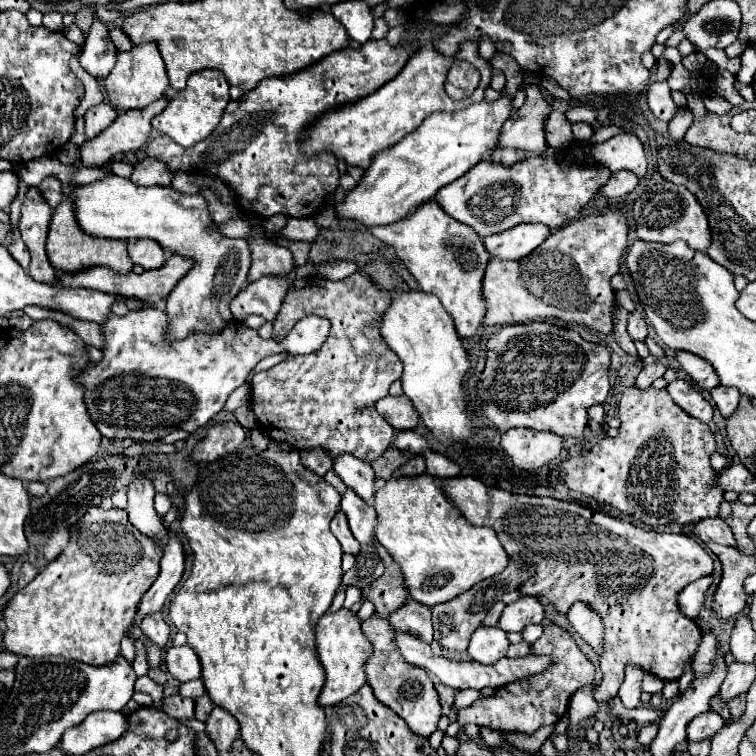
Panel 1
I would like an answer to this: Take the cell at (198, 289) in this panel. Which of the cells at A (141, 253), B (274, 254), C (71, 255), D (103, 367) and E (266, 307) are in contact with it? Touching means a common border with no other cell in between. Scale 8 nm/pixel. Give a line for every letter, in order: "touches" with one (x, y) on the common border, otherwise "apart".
A: touches (150, 239)
B: touches (251, 258)
C: touches (85, 231)
D: touches (191, 331)
E: touches (232, 299)

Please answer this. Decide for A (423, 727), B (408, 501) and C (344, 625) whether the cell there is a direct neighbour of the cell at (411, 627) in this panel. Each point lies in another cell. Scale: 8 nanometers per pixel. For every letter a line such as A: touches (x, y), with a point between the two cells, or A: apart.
A: touches (390, 625)
B: touches (419, 601)
C: apart

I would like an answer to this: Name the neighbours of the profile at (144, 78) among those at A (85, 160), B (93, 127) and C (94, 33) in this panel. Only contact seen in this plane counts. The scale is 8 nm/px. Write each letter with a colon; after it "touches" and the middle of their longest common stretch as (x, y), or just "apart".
A: touches (144, 107)
B: touches (112, 106)
C: touches (113, 67)

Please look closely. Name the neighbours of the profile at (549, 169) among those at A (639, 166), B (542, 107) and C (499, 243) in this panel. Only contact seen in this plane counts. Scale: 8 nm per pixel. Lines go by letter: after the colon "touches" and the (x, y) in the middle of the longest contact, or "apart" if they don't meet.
A: touches (605, 166)
B: touches (536, 154)
C: touches (518, 224)

